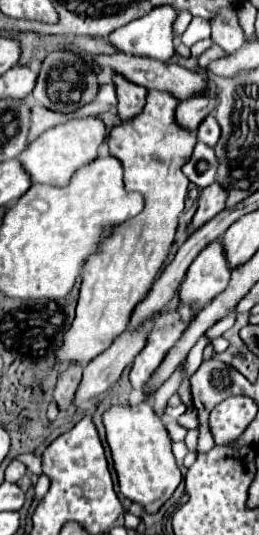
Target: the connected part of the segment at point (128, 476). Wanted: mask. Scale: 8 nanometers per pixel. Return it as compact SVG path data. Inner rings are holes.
M140 402L136 406L108 408L104 412L104 428L114 460L114 470L118 474L120 492L128 500L142 504L146 514L156 514L182 480L164 422L156 416L148 402Z

